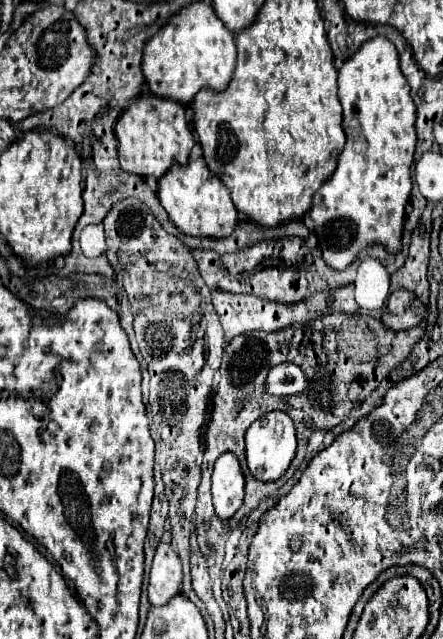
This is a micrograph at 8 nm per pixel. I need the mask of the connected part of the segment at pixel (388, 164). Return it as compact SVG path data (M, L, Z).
M385 36L367 40L349 60L345 60L339 70L339 100L343 106L343 132L347 136L347 142L339 156L335 172L315 192L309 210L309 218L313 220L323 258L335 270L347 268L355 260L355 256L369 244L383 244L389 252L399 252L405 206L411 194L409 168L417 142L415 104L409 96L409 84L399 68L397 48Z

